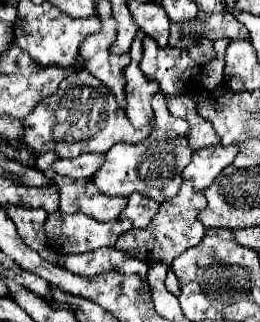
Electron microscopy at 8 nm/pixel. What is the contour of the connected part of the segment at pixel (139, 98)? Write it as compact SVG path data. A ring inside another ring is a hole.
M138 31L132 47L130 47L130 65L124 69L124 75L126 75L126 101L128 101L128 107L126 107L126 115L130 119L130 123L140 129L144 125L150 125L154 123L154 111L150 107L152 103L152 97L158 89L158 85L150 79L144 77L144 73L140 71L140 59L142 59L142 39L144 39L144 33Z

